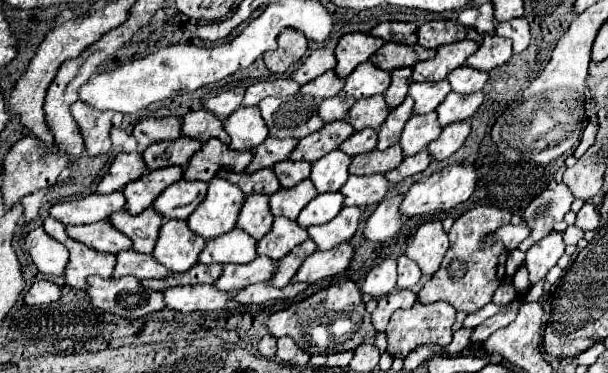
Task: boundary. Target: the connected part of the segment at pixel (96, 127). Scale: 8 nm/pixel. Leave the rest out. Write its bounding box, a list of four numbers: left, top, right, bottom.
[71,100,113,158]

